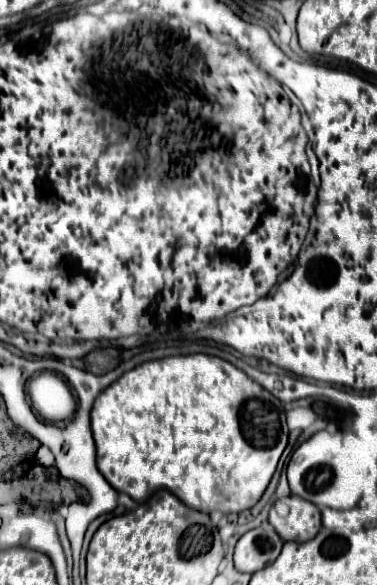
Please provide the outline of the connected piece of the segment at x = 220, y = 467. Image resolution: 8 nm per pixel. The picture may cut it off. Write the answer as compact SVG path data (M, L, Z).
M204 353L178 355L178 357L148 361L148 363L134 367L132 371L124 373L118 381L112 383L112 387L102 391L100 397L96 399L96 403L92 407L92 433L94 433L94 441L96 441L96 449L98 449L98 457L96 457L98 469L116 491L126 493L134 501L140 503L152 491L168 489L180 501L184 501L184 505L188 505L190 509L196 509L196 511L218 509L222 513L242 513L260 501L262 493L266 491L266 487L268 487L268 483L276 471L278 459L280 459L280 455L288 443L288 427L286 427L286 419L282 413L280 401L276 401L276 397L272 397L272 393L268 393L266 389L260 389L260 385L256 385L254 381L248 381L248 377L244 377L244 373L240 373L232 363L228 363L220 357L204 355Z

